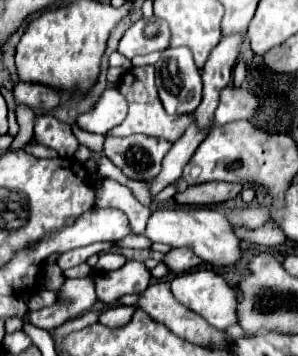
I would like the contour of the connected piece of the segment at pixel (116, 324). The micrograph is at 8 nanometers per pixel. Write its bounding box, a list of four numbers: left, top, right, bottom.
[98,306,136,328]

